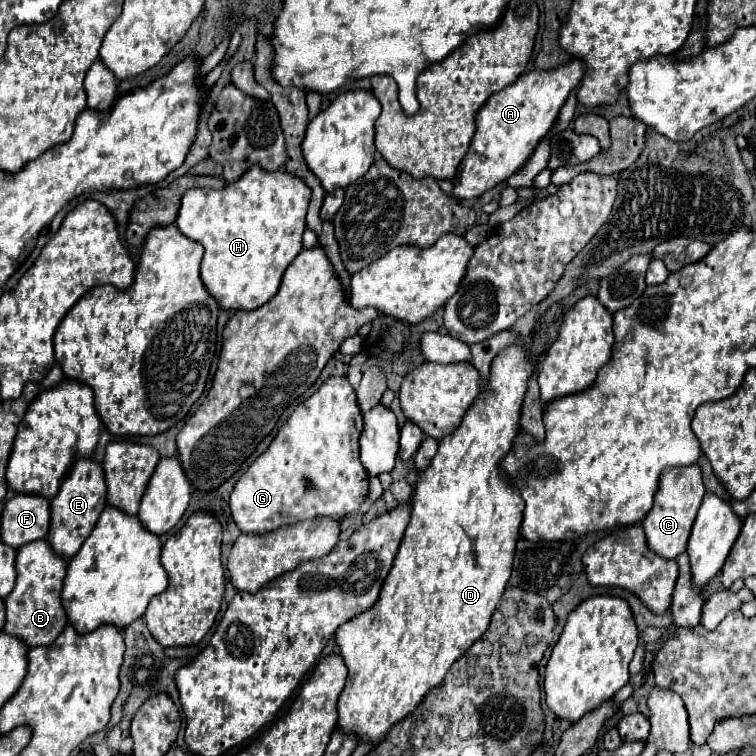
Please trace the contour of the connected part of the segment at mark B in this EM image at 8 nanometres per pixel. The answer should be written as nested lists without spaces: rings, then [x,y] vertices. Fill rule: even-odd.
[[[42,539],[40,543],[28,543],[28,547],[20,547],[20,551],[16,555],[16,573],[18,573],[16,585],[10,591],[10,595],[4,599],[4,605],[6,605],[4,631],[12,637],[18,637],[28,647],[46,647],[68,625],[68,619],[64,615],[64,607],[60,603],[60,591],[62,591],[64,575],[66,575],[66,563],[60,563],[60,559],[56,559],[56,555],[52,555],[52,551],[48,551],[48,543],[44,543],[44,539]]]

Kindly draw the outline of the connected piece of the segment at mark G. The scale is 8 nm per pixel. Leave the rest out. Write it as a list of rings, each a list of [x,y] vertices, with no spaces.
[[[330,377],[320,389],[294,409],[288,421],[278,431],[270,447],[250,465],[240,477],[232,495],[232,519],[242,533],[272,533],[284,525],[296,525],[306,519],[342,519],[356,511],[368,495],[368,473],[358,455],[358,439],[362,433],[362,411],[356,403],[356,393],[346,377]]]

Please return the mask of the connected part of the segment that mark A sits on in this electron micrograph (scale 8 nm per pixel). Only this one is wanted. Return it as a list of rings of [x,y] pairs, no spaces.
[[[574,59],[572,63],[552,71],[532,69],[522,73],[512,85],[492,95],[476,113],[476,133],[466,157],[460,163],[460,173],[456,177],[458,187],[452,189],[452,197],[460,201],[476,199],[516,173],[530,159],[540,139],[552,129],[560,107],[564,105],[568,93],[580,83],[582,75],[582,63]]]

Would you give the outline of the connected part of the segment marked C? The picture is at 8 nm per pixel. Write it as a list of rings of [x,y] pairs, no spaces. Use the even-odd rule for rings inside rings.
[[[688,465],[688,467],[668,467],[662,471],[660,475],[660,487],[654,495],[654,507],[650,509],[650,513],[644,519],[644,531],[646,531],[646,539],[648,539],[648,547],[666,557],[666,559],[674,559],[680,553],[686,551],[688,545],[688,537],[692,531],[692,523],[696,519],[698,507],[702,503],[706,489],[702,483],[702,471],[700,465]]]

